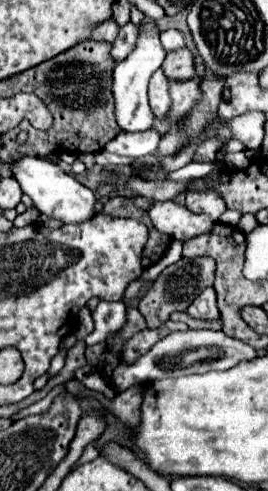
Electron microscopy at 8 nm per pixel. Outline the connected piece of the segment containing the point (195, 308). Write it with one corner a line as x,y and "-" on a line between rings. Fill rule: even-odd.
206,288
186,310
192,318
200,318
200,320
216,320
220,318
220,312
216,308
216,294
214,288

